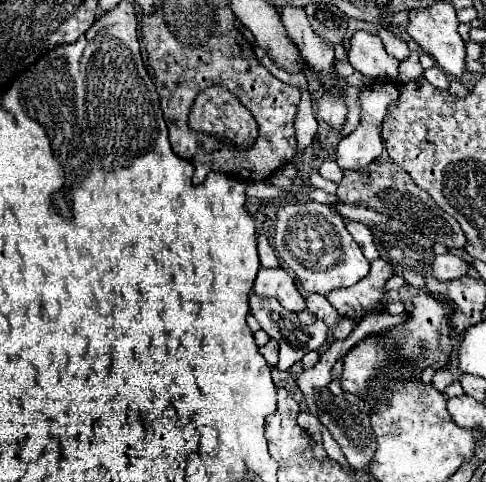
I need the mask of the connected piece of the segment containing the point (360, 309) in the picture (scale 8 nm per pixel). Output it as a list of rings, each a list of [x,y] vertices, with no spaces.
[[[376,259],[364,281],[348,289],[334,289],[332,293],[328,293],[326,299],[336,307],[338,313],[346,317],[360,317],[364,311],[380,307],[384,283],[388,277],[392,277],[392,273],[394,271],[386,261]]]

